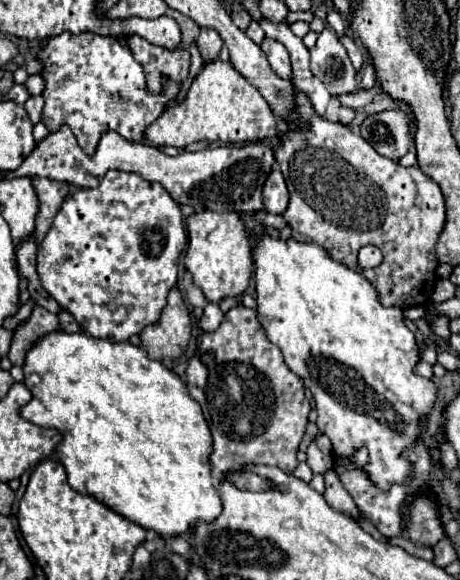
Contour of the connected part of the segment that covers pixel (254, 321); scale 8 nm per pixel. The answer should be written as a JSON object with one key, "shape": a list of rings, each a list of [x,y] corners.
{"shape":[[[243,305],[233,307],[231,311],[225,313],[223,323],[221,323],[215,331],[203,335],[201,345],[199,345],[199,351],[191,357],[189,367],[187,367],[187,389],[189,389],[191,397],[201,405],[203,415],[205,415],[205,419],[207,419],[207,423],[209,423],[211,433],[213,433],[211,465],[213,465],[213,481],[215,481],[215,485],[219,485],[221,481],[227,479],[227,481],[231,481],[231,483],[233,483],[235,487],[239,487],[239,489],[251,489],[251,491],[259,491],[259,489],[265,491],[265,489],[271,489],[273,483],[255,483],[255,473],[243,469],[245,465],[251,465],[251,463],[253,463],[253,465],[273,465],[273,467],[283,469],[285,473],[293,473],[293,471],[295,471],[295,467],[297,467],[297,447],[299,447],[301,437],[303,437],[303,433],[305,433],[305,427],[307,427],[307,415],[309,415],[309,411],[311,411],[311,403],[309,403],[309,399],[305,397],[303,381],[283,363],[283,355],[281,355],[279,347],[275,347],[275,345],[267,339],[265,331],[263,331],[263,325],[261,325],[259,319],[257,319],[257,311],[255,311],[255,309],[247,309],[247,307],[243,307]]]}

